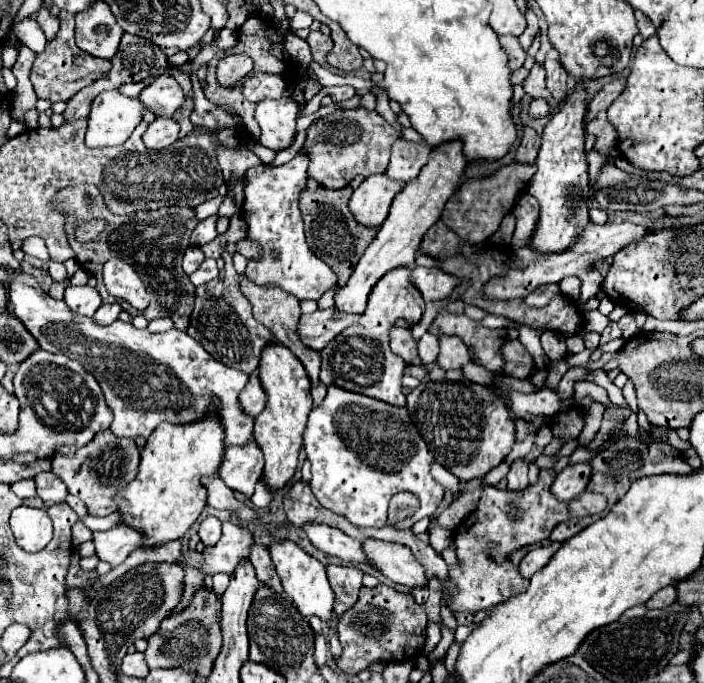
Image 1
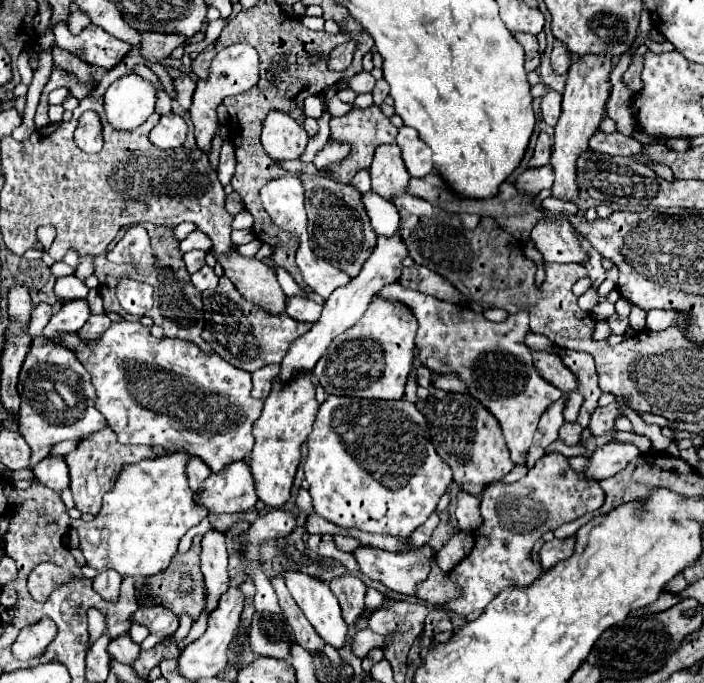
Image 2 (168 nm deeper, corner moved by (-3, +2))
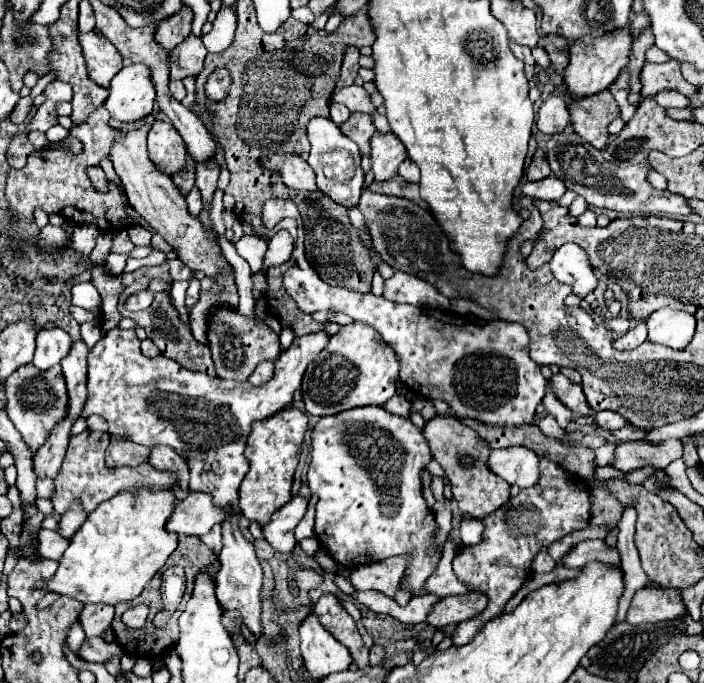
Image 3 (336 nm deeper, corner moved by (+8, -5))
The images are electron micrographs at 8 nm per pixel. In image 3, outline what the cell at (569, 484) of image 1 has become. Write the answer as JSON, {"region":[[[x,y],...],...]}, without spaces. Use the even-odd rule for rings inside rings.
{"region":[[[632,440],[632,442],[622,442],[616,446],[610,466],[620,472],[638,470],[644,466],[666,468],[676,458],[682,458],[682,442],[680,440],[666,440],[658,446],[646,444],[644,440]]]}

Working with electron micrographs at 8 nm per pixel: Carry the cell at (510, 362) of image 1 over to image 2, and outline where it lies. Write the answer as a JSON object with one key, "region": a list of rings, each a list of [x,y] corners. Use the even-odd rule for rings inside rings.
{"region":[[[533,351],[533,361],[535,361],[535,369],[539,369],[541,377],[547,379],[557,389],[561,389],[563,393],[569,393],[569,391],[577,389],[575,375],[563,365],[563,361],[561,361],[559,355]]]}

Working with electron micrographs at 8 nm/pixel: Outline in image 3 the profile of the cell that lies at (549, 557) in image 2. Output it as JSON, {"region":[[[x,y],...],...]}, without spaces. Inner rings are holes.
{"region":[[[586,540],[576,544],[568,556],[564,556],[566,568],[582,568],[590,560],[600,560],[600,562],[610,562],[610,564],[620,564],[620,554],[618,550],[606,548],[604,540]]]}

